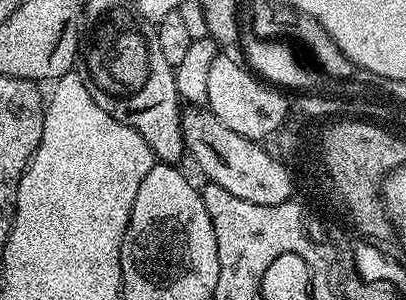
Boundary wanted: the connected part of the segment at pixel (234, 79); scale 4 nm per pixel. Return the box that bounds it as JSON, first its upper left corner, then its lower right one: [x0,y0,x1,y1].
[206,54,290,142]

